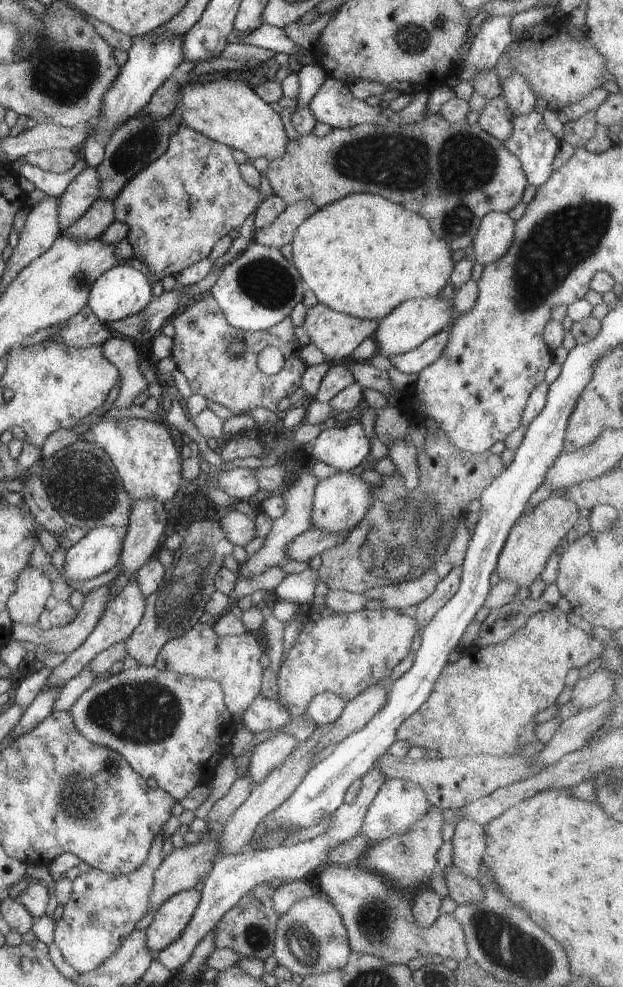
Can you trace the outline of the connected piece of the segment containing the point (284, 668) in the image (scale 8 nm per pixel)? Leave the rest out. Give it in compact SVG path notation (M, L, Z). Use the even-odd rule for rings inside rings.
M362 608L356 612L335 613L330 616L318 615L311 618L305 622L304 629L297 640L281 659L278 674L279 704L282 704L291 716L302 716L307 714L308 702L320 692L332 692L346 702L353 700L376 682L384 680L386 676L390 677L395 666L398 666L398 663L411 651L416 632L419 632L419 628L414 618L391 609Z

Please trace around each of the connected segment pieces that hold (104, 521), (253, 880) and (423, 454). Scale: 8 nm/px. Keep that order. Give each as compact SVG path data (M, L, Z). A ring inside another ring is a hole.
M80 438L75 444L58 450L55 455L44 458L42 462L44 467L41 478L43 486L48 492L52 505L57 512L60 512L60 516L64 518L67 526L88 530L106 526L114 526L114 528L120 528L121 530L127 529L131 514L129 495L122 488L122 480L116 473L112 460L107 457L102 448L98 448L98 444L94 446L94 444Z
M374 766L362 778L362 787L358 792L356 802L352 802L352 804L343 803L333 813L332 828L312 840L300 842L291 847L279 845L273 849L261 849L260 851L248 847L238 854L219 856L212 871L203 881L200 903L194 915L190 918L190 922L186 924L184 932L180 934L180 938L176 942L172 942L170 946L166 946L160 953L156 954L156 960L170 971L182 969L182 966L190 960L196 946L208 935L208 932L212 932L229 911L235 905L238 905L240 898L251 889L262 884L273 885L286 881L313 878L318 869L327 865L328 854L338 844L361 835L364 816L366 816L366 812L375 800L376 794L380 792L380 788L386 784L386 780L388 780L388 776Z
M440 431L436 434L427 432L425 447L422 450L418 449L417 454L420 484L414 490L406 490L404 476L398 471L392 475L382 476L382 482L372 487L372 502L363 520L350 531L346 540L322 552L322 566L317 572L318 581L327 584L330 592L364 593L370 588L407 582L432 569L435 562L445 560L446 548L456 532L456 522L460 518L466 518L470 502L480 499L482 492L492 480L505 470L500 455L493 455L490 451L482 453L462 451Z

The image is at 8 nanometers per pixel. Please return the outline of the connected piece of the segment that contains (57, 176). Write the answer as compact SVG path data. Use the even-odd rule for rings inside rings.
M82 156L71 170L64 173L44 171L26 163L20 166L19 175L28 179L36 186L36 189L43 191L47 196L60 197L66 191L70 182L87 166L88 164Z

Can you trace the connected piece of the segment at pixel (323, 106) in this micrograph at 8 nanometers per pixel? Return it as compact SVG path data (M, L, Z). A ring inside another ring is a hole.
M327 77L324 84L318 88L318 92L314 94L314 98L308 102L307 108L312 112L317 122L326 124L332 129L348 129L359 126L360 124L411 124L426 118L430 90L420 90L420 92L414 94L414 97L415 100L412 100L412 102L406 106L404 110L400 110L400 112L394 112L392 108L383 110L380 106L368 106L365 101L361 102L357 100L351 94L348 85L343 84L336 78Z

